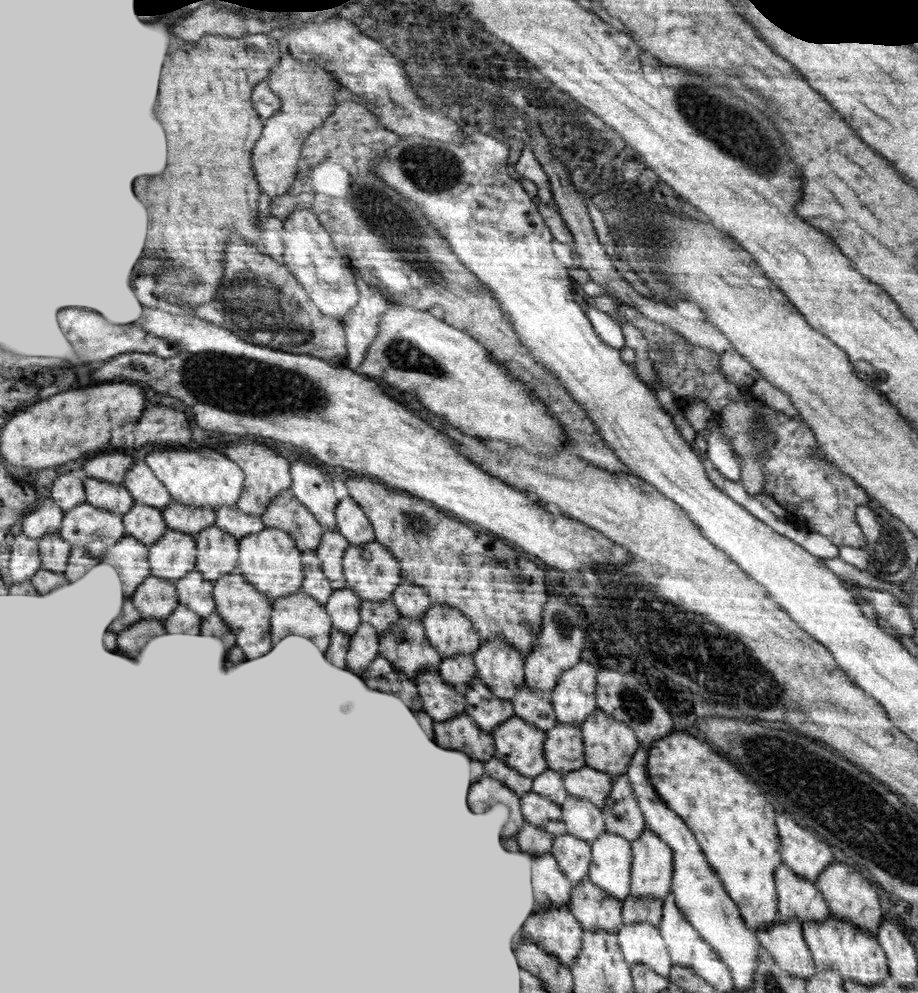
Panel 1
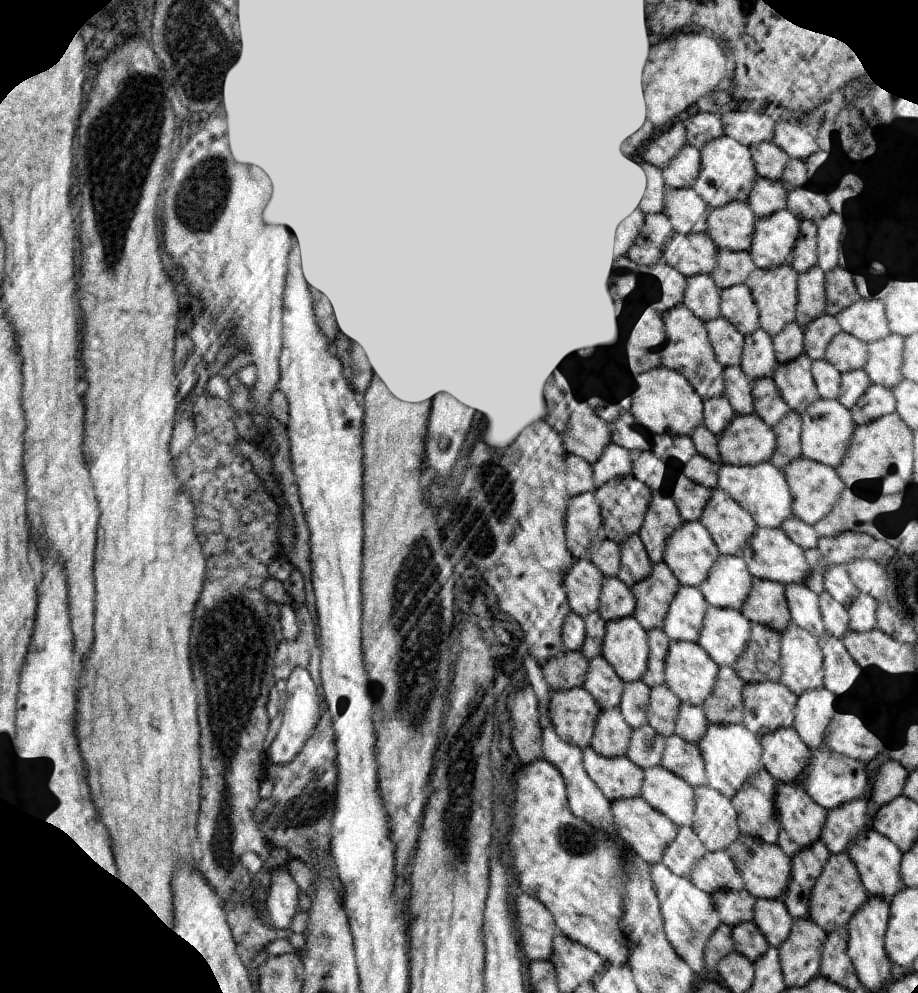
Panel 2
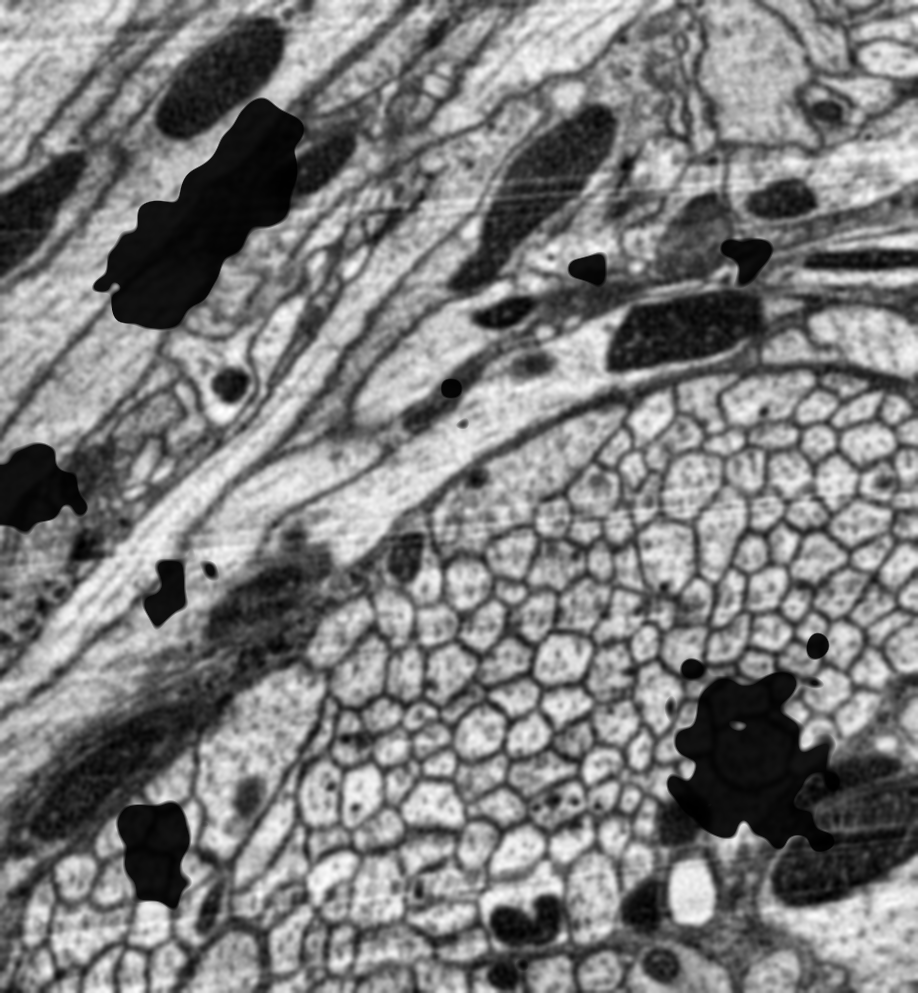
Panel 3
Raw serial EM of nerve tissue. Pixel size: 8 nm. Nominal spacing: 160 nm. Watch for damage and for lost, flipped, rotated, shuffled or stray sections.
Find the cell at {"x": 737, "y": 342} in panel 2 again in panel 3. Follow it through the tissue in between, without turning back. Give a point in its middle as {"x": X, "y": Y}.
{"x": 752, "y": 554}

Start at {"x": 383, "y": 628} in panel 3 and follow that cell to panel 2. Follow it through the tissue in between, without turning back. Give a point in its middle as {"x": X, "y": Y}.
{"x": 568, "y": 672}

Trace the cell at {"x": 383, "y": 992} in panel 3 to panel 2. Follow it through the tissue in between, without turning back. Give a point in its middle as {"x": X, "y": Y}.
{"x": 837, "y": 895}

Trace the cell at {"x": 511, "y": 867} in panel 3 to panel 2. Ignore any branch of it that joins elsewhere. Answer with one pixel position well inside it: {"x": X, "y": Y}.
{"x": 814, "y": 710}

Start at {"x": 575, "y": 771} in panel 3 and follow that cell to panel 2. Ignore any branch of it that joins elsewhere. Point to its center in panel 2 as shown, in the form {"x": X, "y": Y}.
{"x": 758, "y": 663}

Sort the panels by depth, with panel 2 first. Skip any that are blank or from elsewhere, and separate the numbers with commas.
2, 1, 3

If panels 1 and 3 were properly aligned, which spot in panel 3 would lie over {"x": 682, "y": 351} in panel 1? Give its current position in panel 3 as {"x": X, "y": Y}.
{"x": 276, "y": 299}

